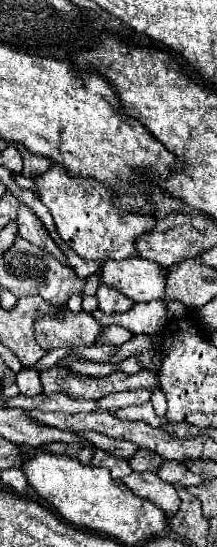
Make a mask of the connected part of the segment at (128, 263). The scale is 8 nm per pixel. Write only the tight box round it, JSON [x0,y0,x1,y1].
[99,257,167,303]

